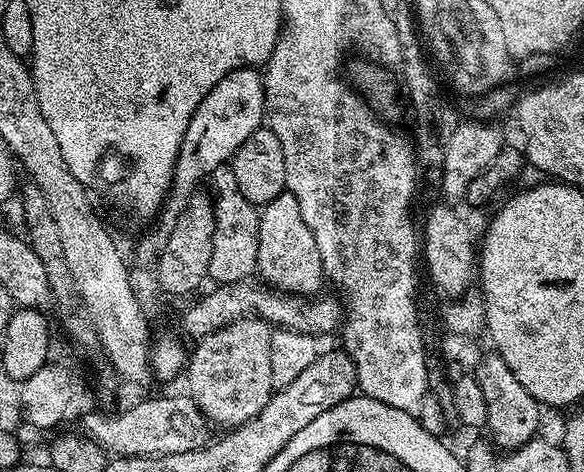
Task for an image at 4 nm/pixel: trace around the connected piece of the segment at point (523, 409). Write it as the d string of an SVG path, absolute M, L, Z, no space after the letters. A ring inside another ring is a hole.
M498 354L490 355L481 357L479 365L473 369L475 381L479 383L481 391L485 394L485 407L489 413L485 432L490 443L496 449L520 448L540 435L539 412L541 412L541 406L535 401L533 394L529 394L529 390L525 390L525 386L521 386L521 382L517 382L517 378L513 375L513 370L509 370L505 358L501 358Z

